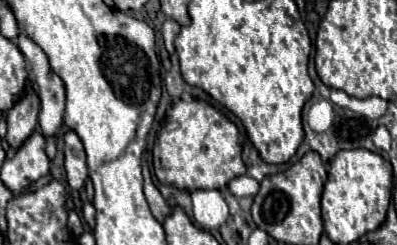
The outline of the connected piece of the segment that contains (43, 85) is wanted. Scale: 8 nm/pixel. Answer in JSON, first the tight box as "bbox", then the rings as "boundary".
{"bbox":[17,36,65,138],"boundary":[[[19,36],[17,44],[29,62],[29,72],[33,82],[37,84],[37,92],[41,98],[39,126],[43,130],[43,136],[57,138],[57,132],[63,126],[63,112],[65,112],[63,80],[49,68],[45,52],[41,52],[41,48],[37,48],[37,44],[33,44],[31,38]]]}

